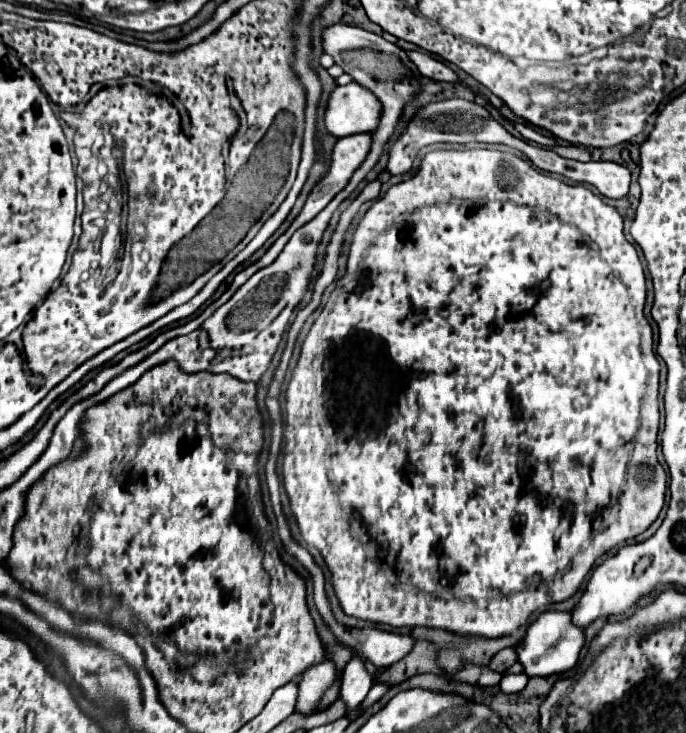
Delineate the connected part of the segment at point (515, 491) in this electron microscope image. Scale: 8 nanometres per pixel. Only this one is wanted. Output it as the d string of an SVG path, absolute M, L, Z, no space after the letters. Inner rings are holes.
M462 148L462 150L434 150L428 152L418 168L418 172L394 184L386 196L366 212L359 223L350 242L348 250L348 268L346 274L336 282L336 290L330 294L330 298L324 304L324 310L312 324L306 340L302 342L298 364L290 376L290 382L286 384L284 390L284 458L280 466L280 478L290 502L290 510L294 514L294 520L298 522L302 538L320 552L324 558L330 574L332 574L332 586L336 592L336 598L342 606L342 610L348 616L376 622L376 624L388 624L388 626L426 626L426 628L440 628L448 630L452 634L462 634L462 636L484 636L484 638L498 638L514 632L518 626L526 624L526 618L542 612L546 606L562 602L570 598L578 586L582 584L584 576L590 572L594 562L612 550L614 546L636 538L642 534L660 514L664 506L664 494L666 494L666 474L664 468L660 466L656 458L656 436L658 436L658 422L660 422L660 412L658 412L658 392L660 392L660 364L654 356L654 346L652 346L652 326L644 316L644 304L646 304L646 284L644 284L644 270L638 260L638 254L634 246L626 240L624 228L622 228L622 216L618 210L606 202L602 202L600 196L596 196L592 190L580 186L580 184L566 184L558 178L552 178L548 174L542 174L536 170L532 164L526 160L518 158L514 152L500 152L500 150L490 150L490 148ZM448 198L486 198L486 200L450 200L448 204L434 204L440 200ZM650 392L650 406L644 410L644 402Z

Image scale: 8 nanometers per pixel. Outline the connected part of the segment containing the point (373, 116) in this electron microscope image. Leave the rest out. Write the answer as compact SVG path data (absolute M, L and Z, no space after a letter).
M350 82L346 86L336 86L326 104L326 132L334 138L372 132L378 128L380 110L376 96L360 84Z

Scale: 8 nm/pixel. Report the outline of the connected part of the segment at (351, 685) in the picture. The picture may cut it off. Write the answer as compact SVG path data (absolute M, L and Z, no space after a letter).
M354 656L344 670L342 692L340 692L340 700L346 704L346 716L362 706L370 688L372 688L372 676L364 670L362 660Z

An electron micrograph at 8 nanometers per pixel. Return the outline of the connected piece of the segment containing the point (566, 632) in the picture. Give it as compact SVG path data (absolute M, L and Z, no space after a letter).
M544 612L540 614L528 628L520 644L514 646L518 662L524 666L524 674L528 678L534 676L554 676L568 672L576 666L580 650L584 646L584 632L582 628L574 626L568 612Z

